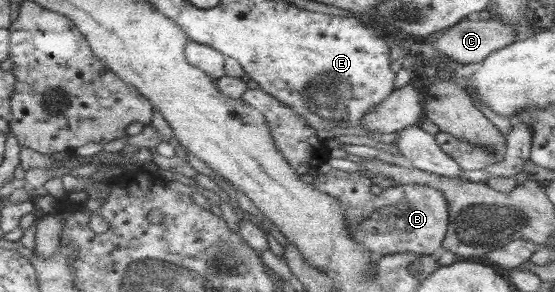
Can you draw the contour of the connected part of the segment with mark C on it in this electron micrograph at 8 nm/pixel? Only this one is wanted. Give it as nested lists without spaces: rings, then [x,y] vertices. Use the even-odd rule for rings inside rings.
[[[478,17],[465,18],[461,22],[450,26],[432,42],[437,50],[453,58],[455,62],[461,64],[479,64],[491,53],[509,46],[515,42],[517,34],[512,26],[495,20],[494,17],[485,20]]]

